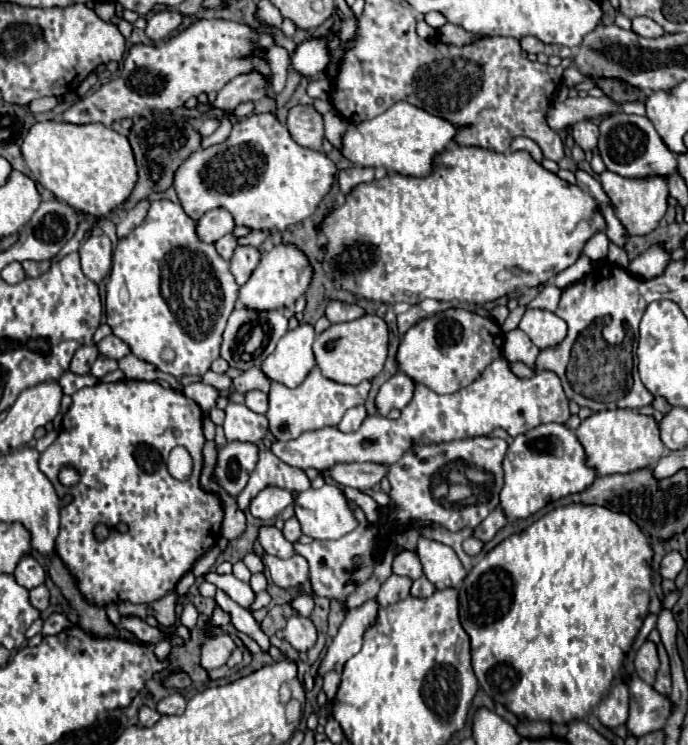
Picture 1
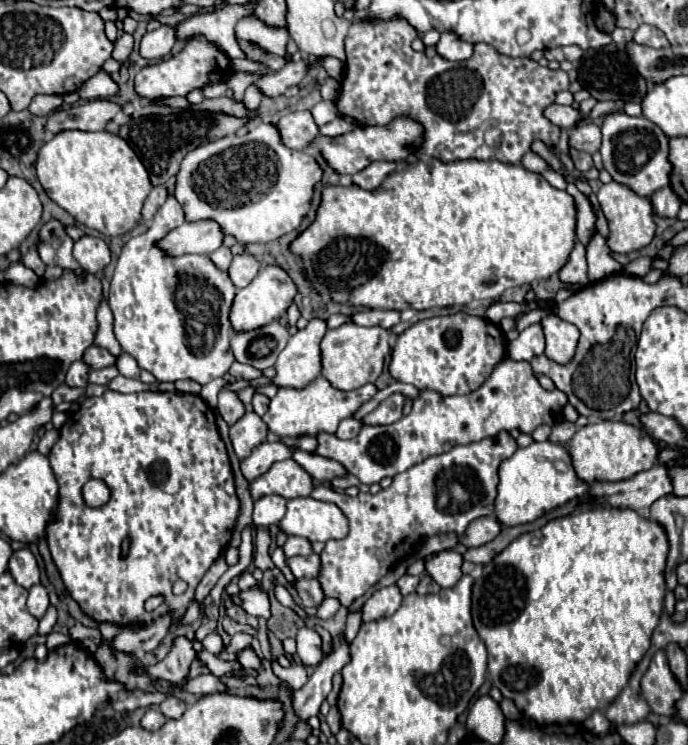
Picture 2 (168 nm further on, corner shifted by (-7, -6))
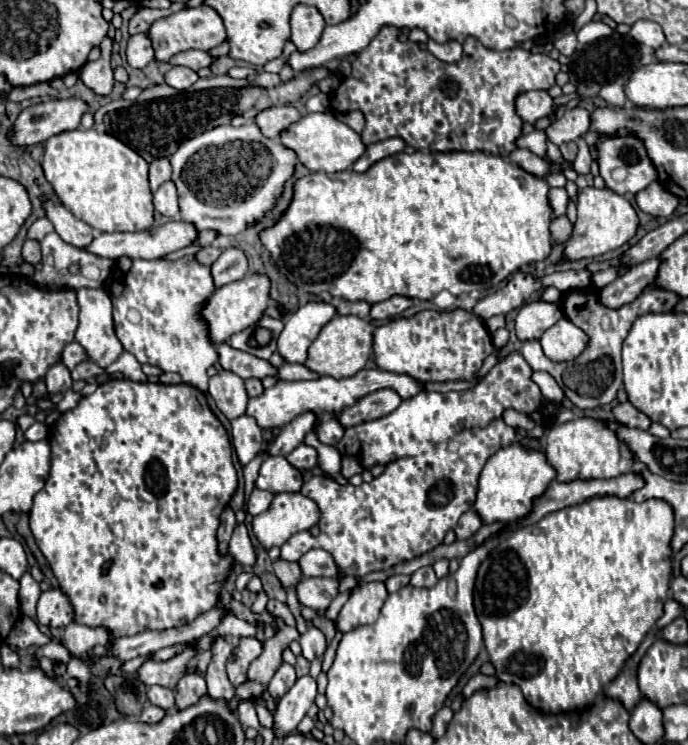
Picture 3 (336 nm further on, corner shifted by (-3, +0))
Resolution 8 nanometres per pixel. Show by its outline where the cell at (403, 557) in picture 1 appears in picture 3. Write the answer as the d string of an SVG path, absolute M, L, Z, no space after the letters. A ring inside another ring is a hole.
M391 575L391 577L385 581L385 585L387 585L387 591L389 591L389 593L395 593L397 589L409 585L409 575Z

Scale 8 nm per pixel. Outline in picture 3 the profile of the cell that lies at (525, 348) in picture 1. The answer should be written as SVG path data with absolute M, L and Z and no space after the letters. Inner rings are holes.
M533 301L525 303L519 309L519 315L515 319L515 331L521 343L525 341L537 341L541 335L563 317L563 309L559 303L543 303L543 301Z

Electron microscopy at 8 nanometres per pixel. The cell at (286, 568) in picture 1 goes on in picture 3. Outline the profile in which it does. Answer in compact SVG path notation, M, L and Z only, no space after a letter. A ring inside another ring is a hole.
M305 577L297 583L297 597L301 605L309 609L327 609L329 603L337 595L337 579L327 579L327 577Z

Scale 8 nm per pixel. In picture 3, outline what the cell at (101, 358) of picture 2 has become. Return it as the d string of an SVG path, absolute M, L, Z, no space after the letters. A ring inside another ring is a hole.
M69 343L65 349L63 349L63 355L61 355L61 363L65 363L69 369L73 369L75 365L79 365L81 361L87 361L87 353L83 351L83 347L79 347L79 343Z

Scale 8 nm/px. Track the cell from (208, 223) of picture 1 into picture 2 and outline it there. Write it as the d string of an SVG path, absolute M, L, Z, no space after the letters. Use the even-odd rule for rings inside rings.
M195 221L183 223L177 229L171 229L163 239L157 241L157 247L171 257L185 253L209 255L223 245L223 233L215 221Z

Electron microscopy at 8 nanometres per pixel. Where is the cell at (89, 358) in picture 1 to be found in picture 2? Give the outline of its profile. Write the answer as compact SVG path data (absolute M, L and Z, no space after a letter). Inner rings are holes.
M75 361L69 367L67 375L65 375L65 385L69 385L69 387L87 387L87 371L89 371L89 367L83 365L83 361Z

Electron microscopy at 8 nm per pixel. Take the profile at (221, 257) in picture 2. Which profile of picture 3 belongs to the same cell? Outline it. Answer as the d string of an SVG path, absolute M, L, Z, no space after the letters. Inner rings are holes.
M203 247L195 257L197 257L199 263L211 265L211 263L215 263L215 259L217 259L221 253L223 253L223 249L217 249L217 247Z

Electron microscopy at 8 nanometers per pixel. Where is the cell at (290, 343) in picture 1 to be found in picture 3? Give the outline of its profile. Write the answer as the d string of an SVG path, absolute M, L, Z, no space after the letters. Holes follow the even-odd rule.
M307 303L297 309L297 313L285 321L285 329L279 335L279 355L287 363L305 363L309 345L333 315L335 307L329 303Z

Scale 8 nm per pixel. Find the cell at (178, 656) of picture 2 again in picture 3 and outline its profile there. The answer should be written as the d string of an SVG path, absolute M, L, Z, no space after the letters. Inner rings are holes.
M187 669L175 687L175 707L185 709L199 701L207 693L205 677L199 669Z

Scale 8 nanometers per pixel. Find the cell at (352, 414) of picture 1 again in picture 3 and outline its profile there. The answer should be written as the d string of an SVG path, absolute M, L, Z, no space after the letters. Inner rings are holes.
M329 419L329 421L323 421L317 429L317 437L321 443L327 443L327 445L335 445L339 443L339 439L343 437L345 433L345 427L337 421L337 419Z

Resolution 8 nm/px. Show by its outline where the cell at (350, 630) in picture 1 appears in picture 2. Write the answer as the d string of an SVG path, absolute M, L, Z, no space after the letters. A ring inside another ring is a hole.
M343 641L333 655L325 657L317 665L317 669L309 677L309 681L299 691L293 691L293 697L291 697L293 711L301 721L307 721L309 717L319 715L319 707L325 701L325 697L329 695L329 691L331 691L331 677L337 671L341 671L343 665L347 665L347 661L349 661L347 647L349 645Z

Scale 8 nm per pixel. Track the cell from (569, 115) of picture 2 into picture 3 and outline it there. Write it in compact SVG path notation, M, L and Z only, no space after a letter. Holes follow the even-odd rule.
M527 91L517 97L515 107L517 115L527 123L535 123L537 119L551 117L555 113L553 97L547 91Z

